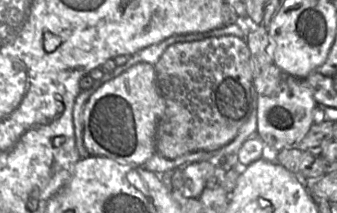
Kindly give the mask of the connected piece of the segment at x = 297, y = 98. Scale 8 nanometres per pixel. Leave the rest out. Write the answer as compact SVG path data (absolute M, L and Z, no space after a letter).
M274 63L253 79L257 94L257 135L272 151L280 151L298 143L313 123L313 111L318 106L310 85L304 78L294 77Z

